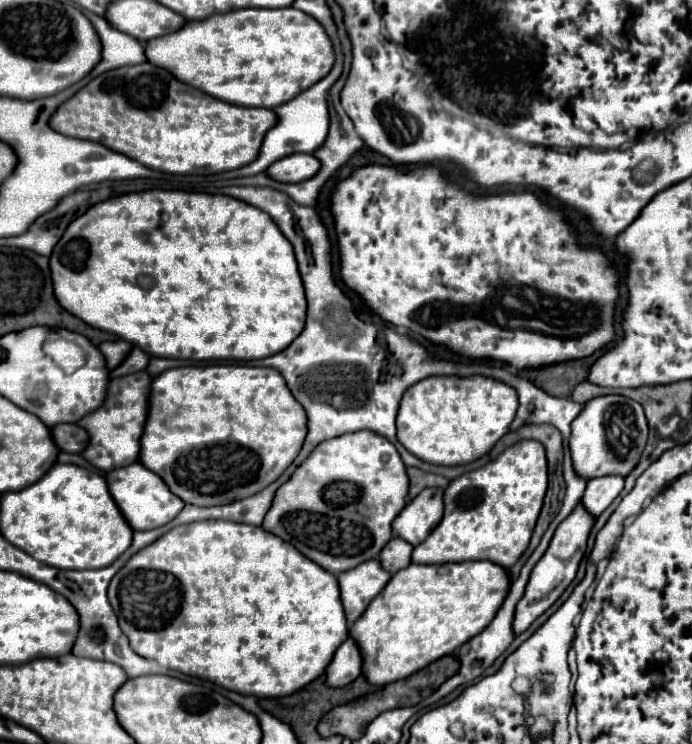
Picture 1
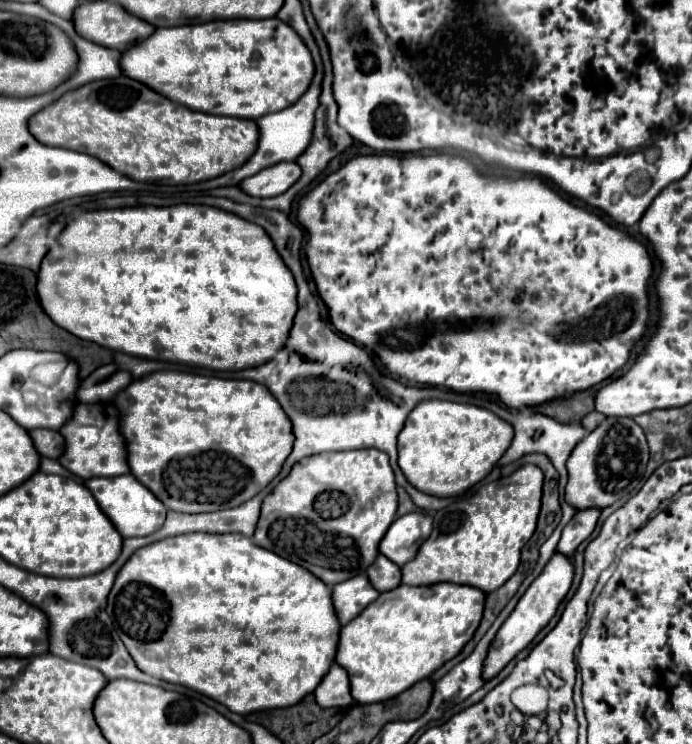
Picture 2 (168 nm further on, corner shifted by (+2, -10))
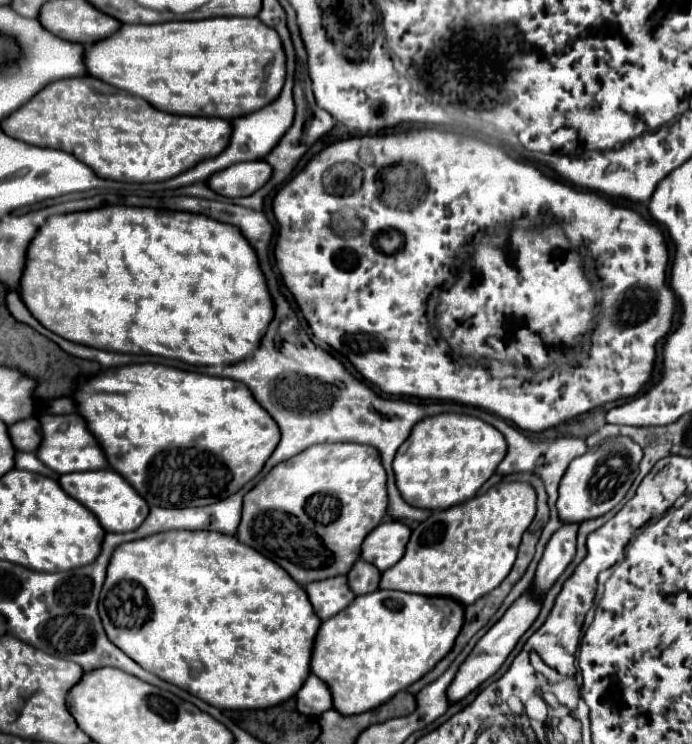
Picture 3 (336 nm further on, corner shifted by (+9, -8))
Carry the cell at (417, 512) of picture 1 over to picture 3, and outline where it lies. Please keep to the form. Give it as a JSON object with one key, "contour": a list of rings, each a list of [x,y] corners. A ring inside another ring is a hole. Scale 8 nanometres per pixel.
{"contour":[[[393,519],[383,521],[373,533],[369,533],[369,537],[365,537],[361,557],[385,571],[403,557],[409,537],[411,529],[405,523]]]}

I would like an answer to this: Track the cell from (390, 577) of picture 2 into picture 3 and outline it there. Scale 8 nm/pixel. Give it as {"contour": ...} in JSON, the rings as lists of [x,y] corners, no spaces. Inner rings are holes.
{"contour":[[[359,559],[357,565],[353,565],[353,569],[349,571],[347,579],[349,579],[349,587],[353,587],[355,595],[365,595],[379,587],[381,571],[375,565]]]}

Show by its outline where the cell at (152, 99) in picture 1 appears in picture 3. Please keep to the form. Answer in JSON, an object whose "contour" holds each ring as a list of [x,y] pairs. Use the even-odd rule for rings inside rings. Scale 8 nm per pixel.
{"contour":[[[91,75],[47,85],[29,105],[11,113],[3,129],[25,143],[67,151],[103,179],[127,183],[155,183],[177,177],[197,163],[217,157],[231,141],[227,119],[171,115]]]}

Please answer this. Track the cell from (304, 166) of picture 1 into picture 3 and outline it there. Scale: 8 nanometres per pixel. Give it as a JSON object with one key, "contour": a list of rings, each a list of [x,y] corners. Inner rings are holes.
{"contour":[[[247,161],[215,173],[207,185],[225,197],[245,197],[259,191],[261,185],[267,185],[271,177],[273,167],[267,161]]]}

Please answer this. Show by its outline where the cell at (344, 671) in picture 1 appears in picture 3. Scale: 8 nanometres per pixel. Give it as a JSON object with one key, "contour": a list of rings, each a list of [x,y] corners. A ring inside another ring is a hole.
{"contour":[[[309,675],[301,691],[297,693],[297,709],[305,715],[321,715],[333,709],[333,695],[329,685],[317,675]]]}

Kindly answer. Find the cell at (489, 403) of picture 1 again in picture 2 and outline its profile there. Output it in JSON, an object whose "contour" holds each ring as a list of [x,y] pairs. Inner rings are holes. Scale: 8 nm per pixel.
{"contour":[[[440,399],[416,405],[398,435],[398,463],[408,483],[436,497],[458,497],[480,483],[512,443],[512,427],[492,411]]]}

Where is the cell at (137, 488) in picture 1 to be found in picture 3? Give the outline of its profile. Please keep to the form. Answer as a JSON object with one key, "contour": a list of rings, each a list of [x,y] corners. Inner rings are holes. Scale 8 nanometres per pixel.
{"contour":[[[113,469],[67,473],[59,477],[59,485],[77,501],[81,501],[109,533],[127,533],[141,527],[149,515],[149,503]]]}

